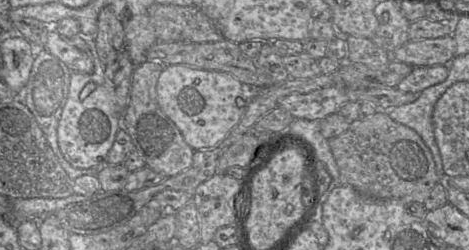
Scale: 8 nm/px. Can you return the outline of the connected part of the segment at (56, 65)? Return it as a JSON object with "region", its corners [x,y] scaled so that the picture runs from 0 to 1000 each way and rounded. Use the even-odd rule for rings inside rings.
{"region":[[[98,200],[79,208],[72,232],[68,276],[60,324],[49,352],[36,372],[36,396],[53,416],[66,452],[72,460],[79,492],[92,524],[96,552],[111,592],[124,648],[139,680],[143,700],[154,716],[171,704],[205,704],[220,672],[232,664],[224,644],[211,652],[207,664],[188,676],[160,672],[147,656],[126,600],[122,564],[122,512],[126,480],[145,392],[149,308],[154,300],[149,280],[132,244],[102,212]]]}

